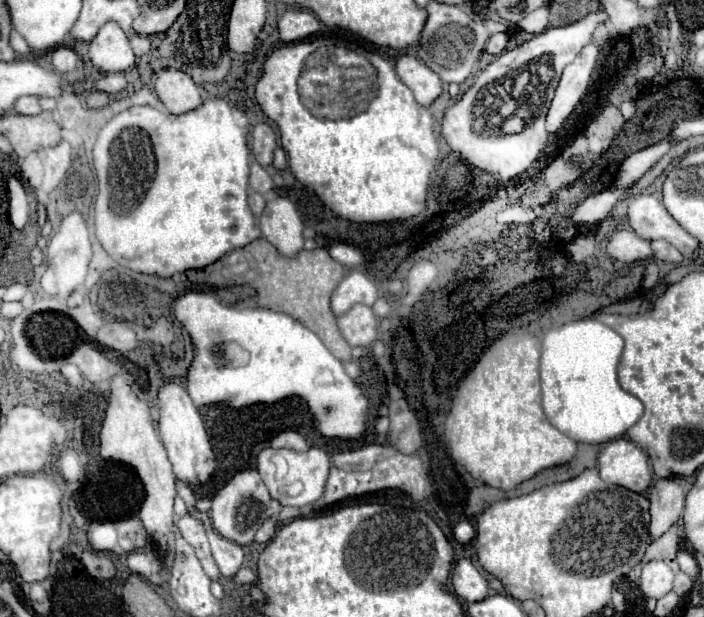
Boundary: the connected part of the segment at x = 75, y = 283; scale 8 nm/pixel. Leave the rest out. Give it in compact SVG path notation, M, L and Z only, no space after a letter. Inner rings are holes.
M72 212L62 220L58 232L52 234L48 240L48 248L46 248L48 268L40 280L42 288L52 296L68 298L70 292L74 292L84 284L90 258L92 258L92 244L90 244L90 232L86 228L86 220L78 212Z

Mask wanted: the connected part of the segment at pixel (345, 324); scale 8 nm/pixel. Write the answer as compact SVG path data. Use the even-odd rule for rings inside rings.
M356 304L350 312L340 316L338 328L350 346L368 348L378 336L378 320L364 304Z

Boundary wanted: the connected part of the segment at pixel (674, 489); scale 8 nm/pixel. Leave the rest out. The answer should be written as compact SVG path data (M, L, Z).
M674 478L656 480L650 488L650 534L652 538L662 536L674 522L680 520L684 512L682 502L682 486Z

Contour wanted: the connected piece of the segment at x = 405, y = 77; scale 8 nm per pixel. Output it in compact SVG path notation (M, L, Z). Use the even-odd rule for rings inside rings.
M400 56L396 62L398 78L414 92L414 98L422 106L430 106L442 94L442 80L416 56Z

